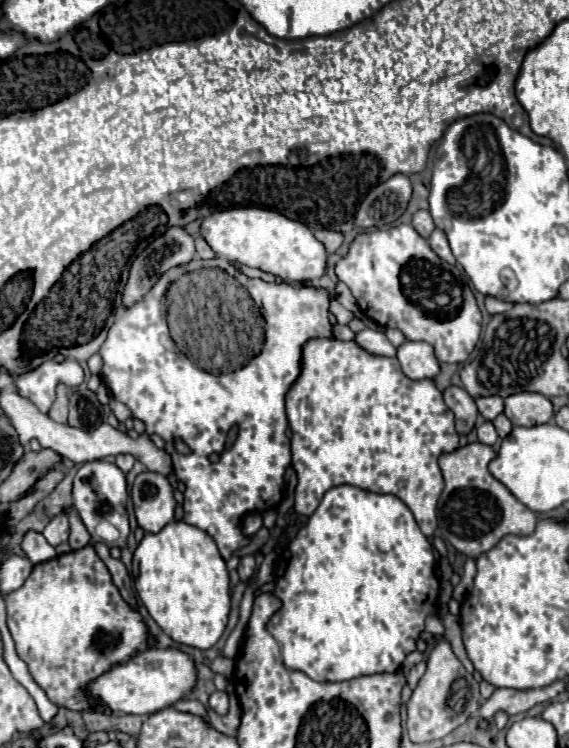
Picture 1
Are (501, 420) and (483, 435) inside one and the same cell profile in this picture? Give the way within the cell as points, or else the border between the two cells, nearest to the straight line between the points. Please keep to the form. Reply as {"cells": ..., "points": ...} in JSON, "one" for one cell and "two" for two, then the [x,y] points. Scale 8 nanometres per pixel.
{"cells":"two","points":[[492,421],[492,424],[494,425],[494,428],[496,429],[496,432],[498,433],[500,440]]}

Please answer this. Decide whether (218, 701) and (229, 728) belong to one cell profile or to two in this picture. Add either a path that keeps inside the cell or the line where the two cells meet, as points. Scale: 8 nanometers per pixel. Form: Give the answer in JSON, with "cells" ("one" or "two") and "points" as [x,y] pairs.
{"cells":"two","points":[[208,708],[212,709],[214,712],[217,712],[219,715],[227,714],[229,712],[229,692]]}

